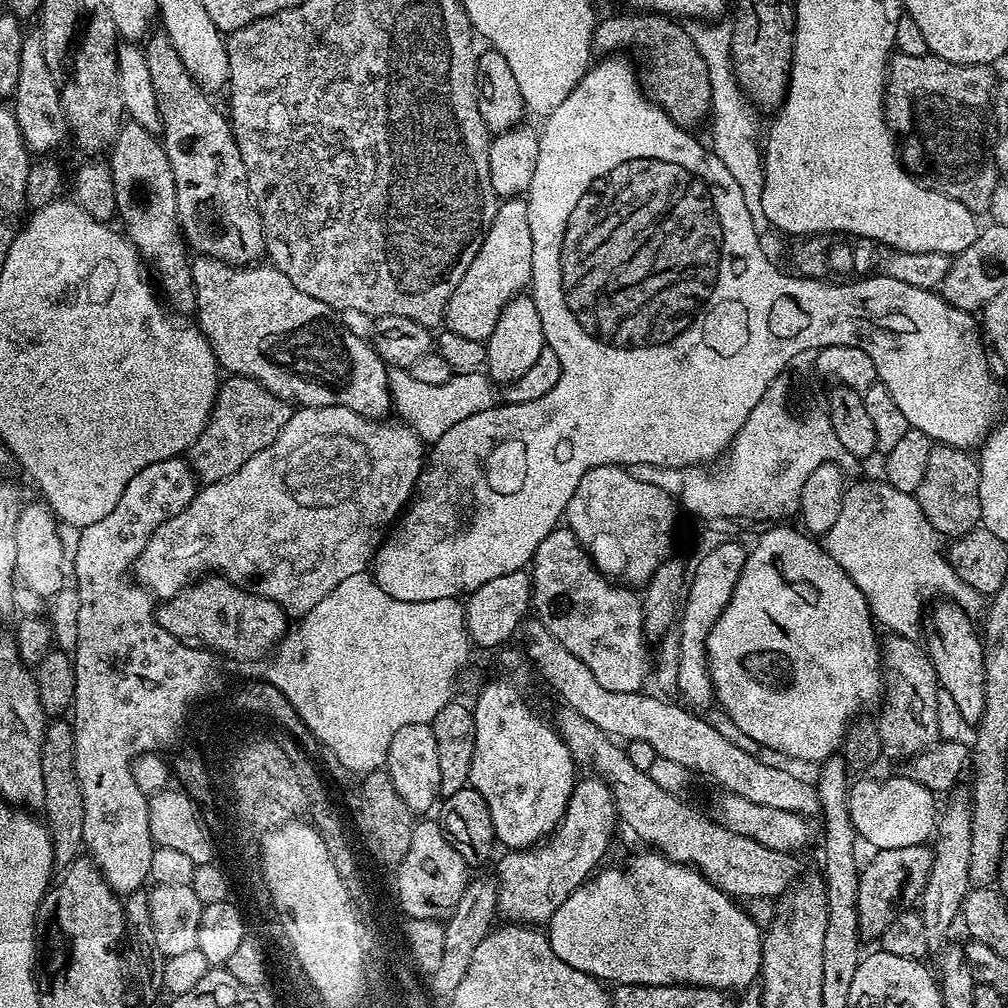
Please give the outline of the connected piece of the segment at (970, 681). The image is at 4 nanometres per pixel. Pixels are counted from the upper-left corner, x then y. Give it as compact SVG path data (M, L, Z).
M944 598L927 609L926 623L922 632L928 635L926 651L932 657L932 669L936 672L937 685L946 693L950 699L958 705L958 711L962 714L965 725L974 726L982 718L982 710L986 707L986 666L984 665L984 641L981 633L972 625L968 618L969 613L961 608L959 604Z

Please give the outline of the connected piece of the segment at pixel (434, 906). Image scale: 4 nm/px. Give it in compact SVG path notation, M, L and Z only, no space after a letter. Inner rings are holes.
M424 818L421 822L413 823L412 833L410 834L410 850L406 850L406 858L402 858L400 868L394 873L396 879L396 896L400 899L400 908L408 918L428 918L430 920L443 921L448 913L452 911L453 906L462 898L470 879L470 865L450 846L448 836L443 827L436 824L432 818Z

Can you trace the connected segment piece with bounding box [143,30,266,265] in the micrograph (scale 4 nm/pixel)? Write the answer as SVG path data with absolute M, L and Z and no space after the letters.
M162 30L147 37L143 45L146 66L150 66L150 78L154 82L154 94L158 98L158 110L162 125L164 149L170 158L170 170L174 170L174 190L178 190L178 218L180 231L187 243L201 256L210 256L231 265L254 265L265 255L264 227L260 212L252 201L246 178L246 166L236 145L229 117L212 105L207 91L196 83L196 77L186 70L186 62L178 58L178 50Z

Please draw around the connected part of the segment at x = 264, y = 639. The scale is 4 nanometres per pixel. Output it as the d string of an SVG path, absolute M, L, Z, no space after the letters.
M208 574L183 588L177 596L167 597L164 604L155 609L156 620L170 635L185 642L195 642L201 648L207 648L221 657L232 660L260 660L271 657L279 643L289 631L289 617L280 605L270 598L261 596L255 590L249 590L233 582L223 574Z

